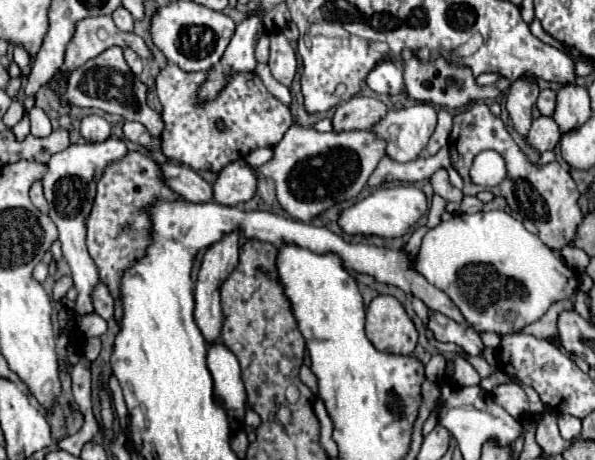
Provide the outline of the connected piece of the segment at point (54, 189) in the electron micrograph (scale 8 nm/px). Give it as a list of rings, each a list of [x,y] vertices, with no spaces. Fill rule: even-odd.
[[[105,140],[105,142],[89,142],[89,144],[71,144],[63,152],[57,152],[51,156],[47,164],[47,172],[43,176],[43,188],[45,198],[49,202],[49,218],[55,222],[59,230],[59,242],[63,246],[63,258],[67,260],[73,276],[73,284],[79,292],[75,300],[75,310],[79,314],[91,314],[91,290],[99,282],[97,266],[91,260],[87,246],[85,246],[85,222],[89,218],[93,198],[95,198],[95,184],[101,178],[103,168],[113,162],[121,160],[127,154],[127,146],[123,140]]]

